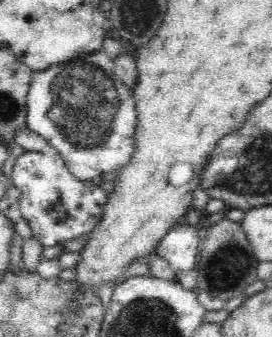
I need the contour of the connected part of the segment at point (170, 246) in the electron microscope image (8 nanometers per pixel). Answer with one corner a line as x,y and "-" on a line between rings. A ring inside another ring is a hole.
175,226
161,241
157,248
157,254
164,258
175,273
193,270
197,262
199,252
200,236
196,226

